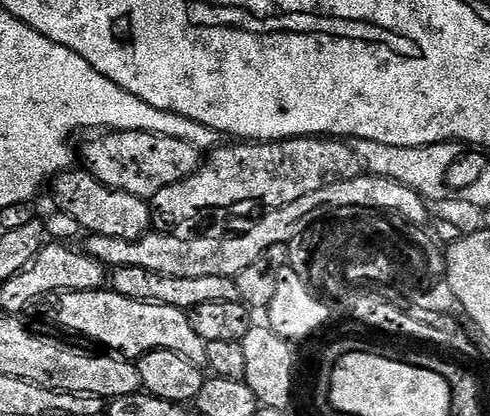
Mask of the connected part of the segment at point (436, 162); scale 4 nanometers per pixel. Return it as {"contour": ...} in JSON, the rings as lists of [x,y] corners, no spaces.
{"contour":[[[361,139],[352,140],[350,144],[366,172],[385,179],[397,179],[397,183],[405,183],[405,187],[413,187],[413,191],[417,191],[428,203],[443,201],[449,196],[447,188],[449,167],[453,167],[461,152],[456,142],[446,141],[421,147],[393,147],[389,143]]]}

